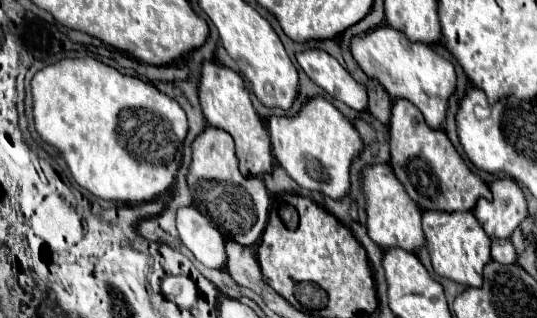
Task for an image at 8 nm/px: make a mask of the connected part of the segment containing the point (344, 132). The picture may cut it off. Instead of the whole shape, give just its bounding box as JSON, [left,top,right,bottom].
[268,97,364,199]

